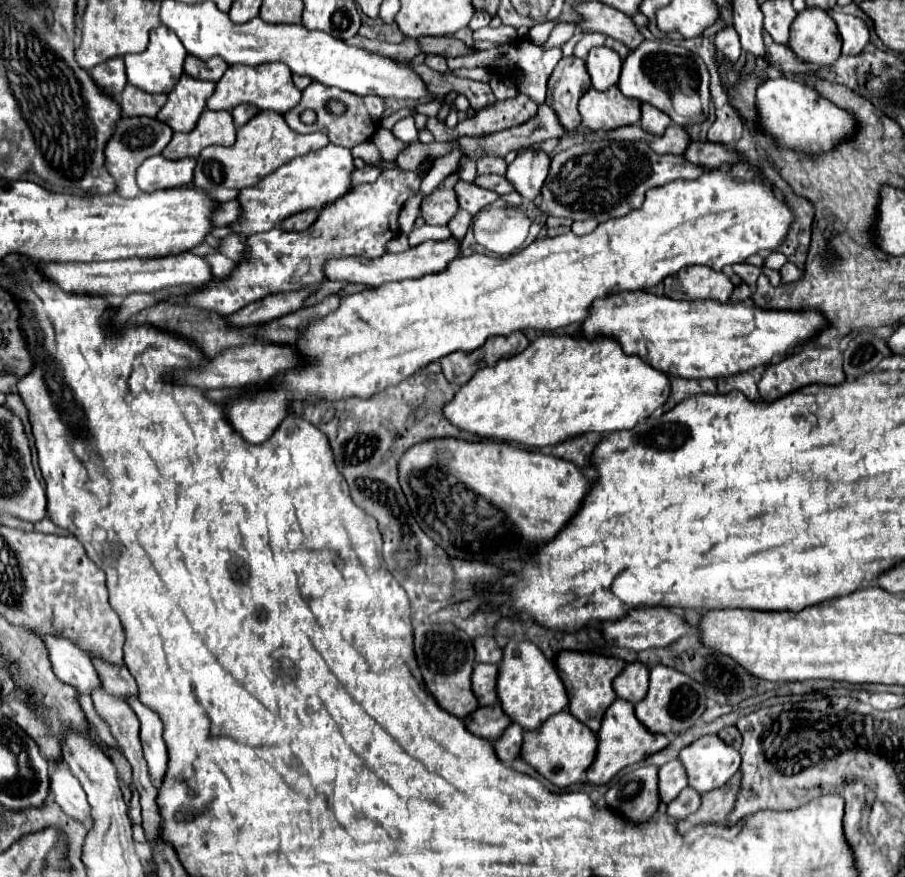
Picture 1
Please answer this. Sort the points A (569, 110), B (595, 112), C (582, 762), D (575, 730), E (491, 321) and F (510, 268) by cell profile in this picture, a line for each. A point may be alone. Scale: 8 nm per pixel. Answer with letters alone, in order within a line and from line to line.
A
B
C D
E F

